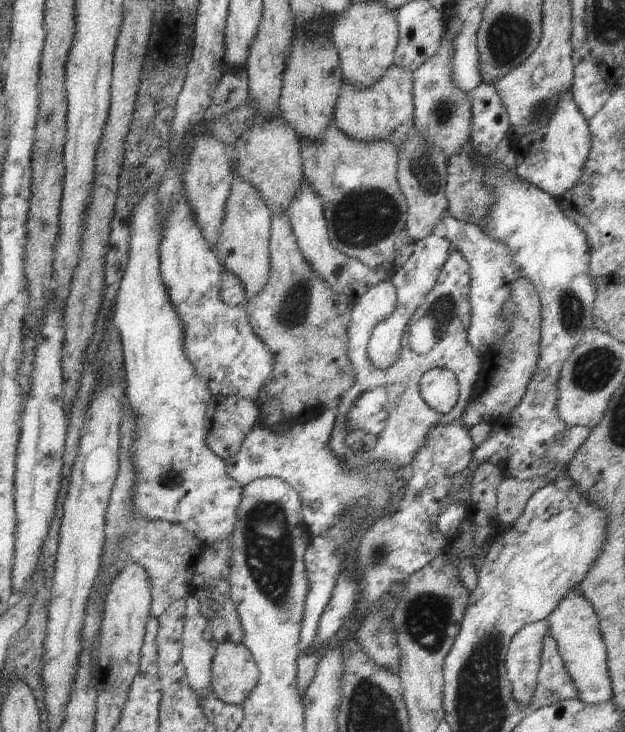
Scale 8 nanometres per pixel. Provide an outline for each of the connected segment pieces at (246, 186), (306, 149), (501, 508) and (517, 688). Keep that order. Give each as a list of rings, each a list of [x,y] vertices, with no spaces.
[[[236,176],[226,206],[226,218],[222,226],[218,248],[215,252],[223,262],[223,268],[227,267],[242,280],[246,290],[244,306],[247,306],[248,302],[258,294],[261,294],[270,281],[272,273],[270,251],[272,218],[271,209],[267,206],[266,199],[263,198],[259,189],[245,179]]]
[[[335,121],[327,129],[326,139],[322,143],[305,140],[302,143],[304,174],[307,182],[322,198],[333,246],[367,266],[383,267],[394,274],[407,264],[416,249],[416,242],[408,230],[408,200],[398,179],[399,159],[399,150],[393,143],[357,142],[339,130]]]
[[[513,476],[503,478],[497,488],[497,520],[500,523],[514,523],[524,512],[528,500],[540,488],[551,484],[548,478],[519,480]]]
[[[549,619],[525,625],[516,634],[510,644],[510,654],[507,657],[506,667],[514,686],[514,697],[527,708],[531,704],[533,695],[536,691],[538,676],[542,669],[542,654],[546,637],[550,634]]]

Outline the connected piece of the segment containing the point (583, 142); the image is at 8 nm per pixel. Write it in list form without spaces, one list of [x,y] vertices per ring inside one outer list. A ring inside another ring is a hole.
[[[572,90],[563,96],[550,125],[531,133],[527,138],[530,152],[521,152],[515,168],[521,179],[537,185],[556,198],[569,193],[582,181],[592,149],[590,122],[582,110],[579,110]]]

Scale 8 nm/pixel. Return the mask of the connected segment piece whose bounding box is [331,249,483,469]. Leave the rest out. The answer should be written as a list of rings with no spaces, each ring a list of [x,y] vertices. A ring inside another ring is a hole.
[[[453,249],[442,268],[438,284],[434,286],[434,289],[426,297],[426,301],[418,308],[408,324],[408,329],[402,340],[402,346],[405,348],[403,358],[388,369],[375,366],[368,353],[368,344],[372,339],[375,327],[396,311],[398,290],[393,280],[385,281],[356,301],[355,314],[352,314],[350,324],[350,359],[354,364],[356,383],[354,388],[342,398],[342,404],[337,408],[337,423],[334,426],[331,441],[335,454],[340,459],[347,461],[352,469],[362,469],[373,461],[391,461],[394,465],[406,467],[412,463],[415,455],[420,453],[428,432],[434,426],[455,422],[462,423],[463,413],[466,412],[466,406],[480,381],[483,367],[478,350],[475,350],[475,347],[468,342],[468,330],[472,323],[471,273],[472,268],[469,261],[461,252]],[[434,368],[453,371],[460,382],[460,397],[455,408],[447,414],[433,408],[422,395],[422,376]]]

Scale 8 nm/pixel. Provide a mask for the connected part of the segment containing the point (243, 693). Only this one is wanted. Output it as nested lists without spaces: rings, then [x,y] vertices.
[[[231,641],[218,646],[212,674],[214,694],[232,705],[242,705],[262,677],[251,650]]]

